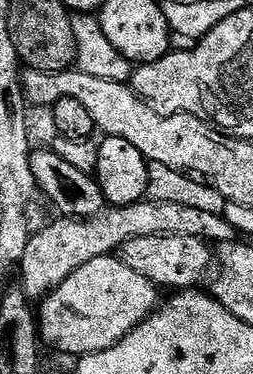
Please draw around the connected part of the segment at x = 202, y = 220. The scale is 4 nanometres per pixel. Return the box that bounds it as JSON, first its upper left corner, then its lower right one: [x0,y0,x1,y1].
[17,199,237,299]

